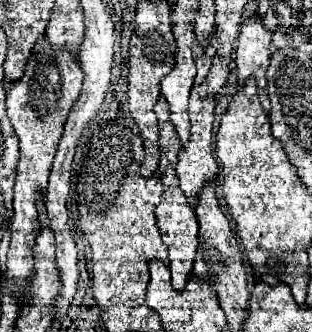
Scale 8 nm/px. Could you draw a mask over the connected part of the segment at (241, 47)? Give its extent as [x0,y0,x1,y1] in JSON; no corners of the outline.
[235,18,271,114]

